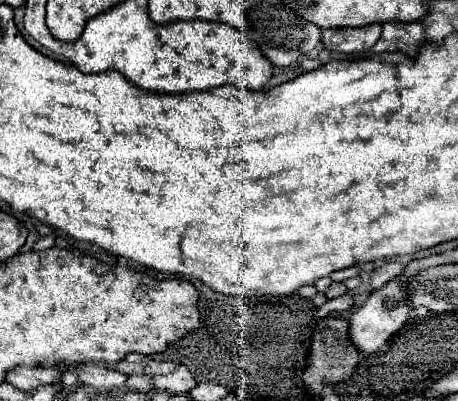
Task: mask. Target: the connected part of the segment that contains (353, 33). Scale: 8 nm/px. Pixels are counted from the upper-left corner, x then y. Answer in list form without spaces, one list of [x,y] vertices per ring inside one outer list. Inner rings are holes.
[[[374,23],[370,27],[324,29],[322,41],[324,47],[330,51],[360,53],[360,51],[368,51],[380,39],[380,33],[382,33],[380,23]]]

